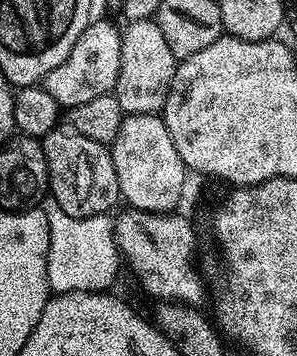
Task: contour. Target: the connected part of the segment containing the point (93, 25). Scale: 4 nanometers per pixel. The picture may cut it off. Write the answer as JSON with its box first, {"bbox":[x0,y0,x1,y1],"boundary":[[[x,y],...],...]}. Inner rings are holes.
{"bbox":[42,18,122,109],"boundary":[[[93,18],[86,29],[74,41],[70,49],[70,57],[62,61],[62,65],[50,69],[42,81],[42,86],[62,109],[71,109],[93,101],[96,97],[115,92],[118,81],[118,69],[122,59],[121,28],[115,27],[108,19]]]}

